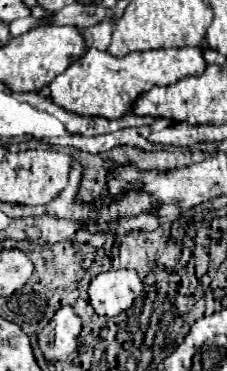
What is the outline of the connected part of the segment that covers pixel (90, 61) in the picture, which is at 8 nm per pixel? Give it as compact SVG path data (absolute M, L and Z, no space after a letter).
M90 47L80 59L76 59L64 73L56 75L48 85L50 99L62 109L84 115L84 117L106 117L120 119L130 113L132 101L150 91L156 85L172 85L188 75L200 75L206 69L200 47L182 47L182 49L152 49L152 51L134 51L124 57L114 57L108 51L98 51Z

